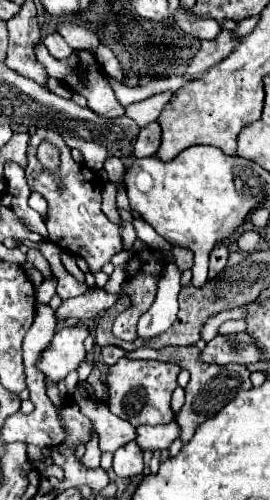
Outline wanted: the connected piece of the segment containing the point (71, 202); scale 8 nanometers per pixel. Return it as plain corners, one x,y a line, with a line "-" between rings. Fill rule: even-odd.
39,128
31,140
29,140
29,150
27,150
27,168
25,168
27,184
33,192
39,192
47,204
49,204
49,220
47,220
47,230
49,230
49,240
55,242
59,248
67,250
73,256
81,256
87,260
91,272
99,272
103,264
111,262
111,258
123,250
121,246
121,236
119,236
119,226
109,222
109,218
101,212
101,182
97,180
97,174
89,170
83,164
77,164
71,158
71,148
67,148
63,136
59,132
49,130
49,128
-
41,140
53,140
61,148
63,154
63,184
65,190
63,194
57,192
57,178
49,174
35,158
35,148

